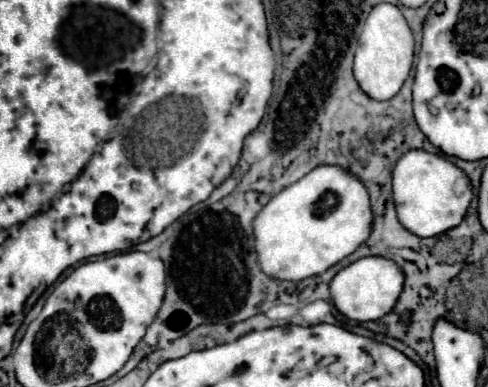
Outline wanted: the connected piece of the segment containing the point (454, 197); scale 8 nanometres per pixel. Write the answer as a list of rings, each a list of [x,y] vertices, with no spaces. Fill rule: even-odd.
[[[410,150],[392,170],[392,196],[400,224],[420,238],[430,238],[462,222],[472,200],[472,186],[468,176],[452,162],[424,150]]]

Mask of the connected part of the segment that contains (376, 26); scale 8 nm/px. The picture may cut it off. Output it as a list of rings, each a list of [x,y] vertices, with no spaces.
[[[386,2],[374,6],[358,38],[358,50],[354,56],[354,78],[360,84],[360,88],[374,100],[394,98],[410,74],[412,58],[414,58],[414,36],[402,12],[394,4]]]

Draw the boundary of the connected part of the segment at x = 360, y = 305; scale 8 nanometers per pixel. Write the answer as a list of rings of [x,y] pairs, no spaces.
[[[368,256],[342,268],[330,282],[330,294],[336,310],[342,312],[346,318],[368,322],[382,318],[394,308],[402,292],[402,284],[404,284],[404,274],[392,260],[384,260],[380,256]]]

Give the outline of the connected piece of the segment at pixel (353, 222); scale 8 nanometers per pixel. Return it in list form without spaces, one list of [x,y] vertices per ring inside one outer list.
[[[318,166],[278,192],[254,218],[258,264],[266,276],[304,280],[326,272],[352,254],[372,230],[370,198],[364,184],[340,166]]]

